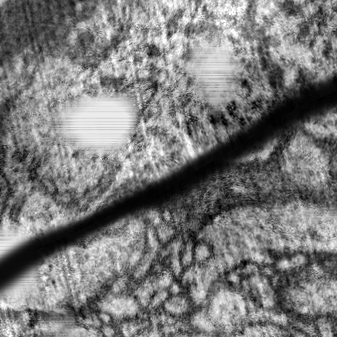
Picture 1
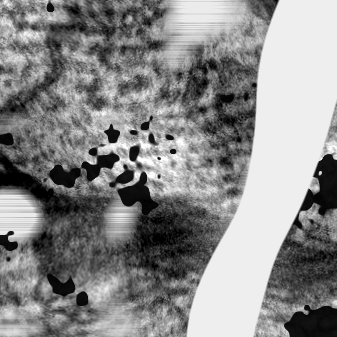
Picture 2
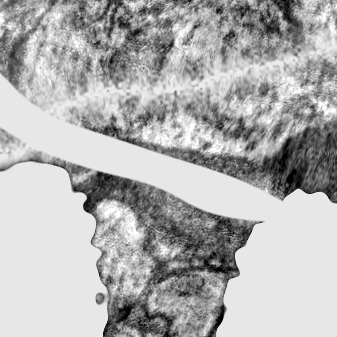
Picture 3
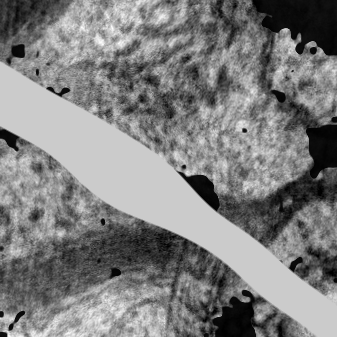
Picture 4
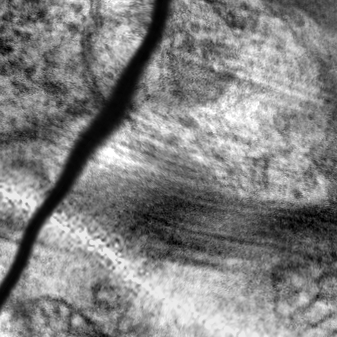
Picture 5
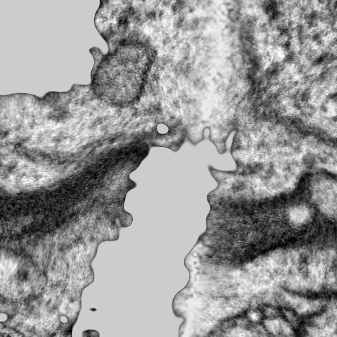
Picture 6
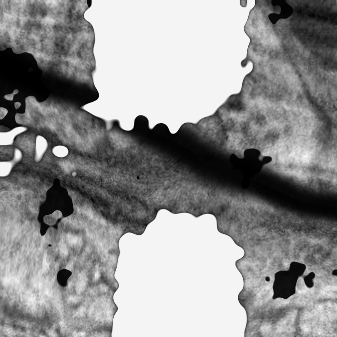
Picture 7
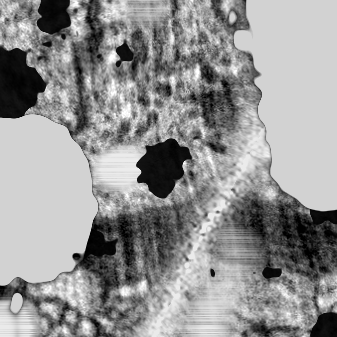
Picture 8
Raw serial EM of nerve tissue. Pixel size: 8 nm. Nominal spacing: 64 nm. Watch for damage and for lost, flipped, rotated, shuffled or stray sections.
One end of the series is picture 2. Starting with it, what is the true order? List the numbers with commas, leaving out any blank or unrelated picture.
2, 4, 8, 5, 1, 6, 7, 3

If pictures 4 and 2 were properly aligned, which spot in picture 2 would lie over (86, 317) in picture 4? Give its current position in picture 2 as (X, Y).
(268, 316)

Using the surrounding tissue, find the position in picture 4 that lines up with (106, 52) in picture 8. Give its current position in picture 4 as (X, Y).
(250, 14)

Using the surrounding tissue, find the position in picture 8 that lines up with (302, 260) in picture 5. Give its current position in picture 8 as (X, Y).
(331, 262)

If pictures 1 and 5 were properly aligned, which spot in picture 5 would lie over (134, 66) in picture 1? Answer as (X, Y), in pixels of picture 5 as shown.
(190, 27)

